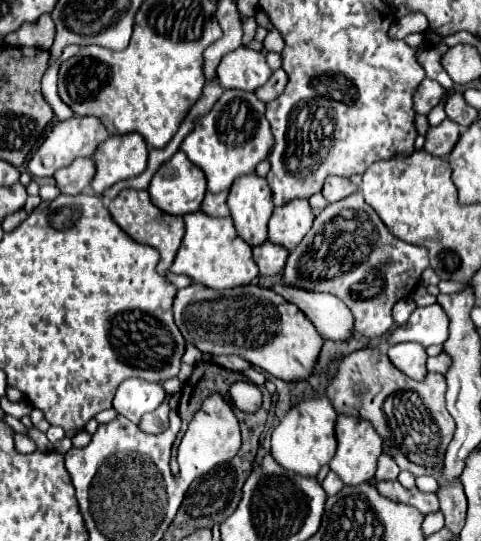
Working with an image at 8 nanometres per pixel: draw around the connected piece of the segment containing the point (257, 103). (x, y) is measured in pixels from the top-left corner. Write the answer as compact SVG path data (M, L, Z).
M236 89L224 91L212 111L198 119L194 131L182 141L180 151L184 151L186 157L204 171L210 193L228 191L234 179L254 173L256 165L268 159L274 147L274 135L264 111L266 105L254 93Z

